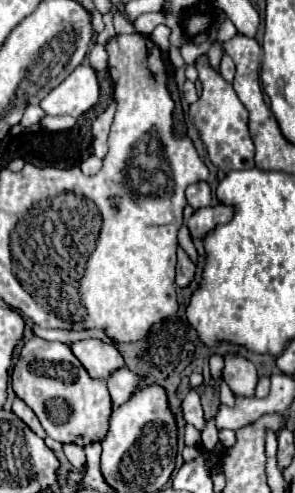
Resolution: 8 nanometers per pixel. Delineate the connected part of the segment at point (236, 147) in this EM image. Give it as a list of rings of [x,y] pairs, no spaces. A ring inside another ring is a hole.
[[[207,55],[197,59],[197,71],[199,71],[199,79],[203,83],[203,93],[199,97],[197,103],[191,105],[189,113],[193,117],[195,127],[201,133],[201,141],[207,147],[209,159],[213,165],[217,165],[221,171],[233,171],[233,169],[253,169],[255,161],[255,147],[253,141],[249,137],[249,129],[247,129],[247,119],[249,113],[245,109],[245,105],[239,101],[235,89],[231,83],[227,83],[219,73],[215,73],[209,63],[207,63]]]

